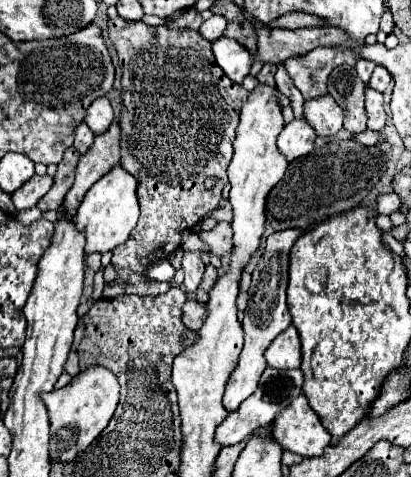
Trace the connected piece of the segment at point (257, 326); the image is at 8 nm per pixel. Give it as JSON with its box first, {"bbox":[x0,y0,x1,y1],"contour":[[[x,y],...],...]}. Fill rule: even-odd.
{"bbox":[224,229,300,413],"contour":[[[286,229],[286,231],[276,231],[266,239],[266,249],[258,261],[256,271],[252,273],[252,285],[248,289],[248,307],[244,311],[244,321],[242,321],[242,329],[244,329],[244,347],[238,359],[238,367],[234,369],[234,373],[230,375],[230,381],[226,385],[226,393],[224,393],[224,409],[228,413],[236,411],[240,407],[240,403],[244,399],[248,399],[248,395],[254,393],[254,389],[258,387],[260,375],[262,371],[268,367],[266,359],[264,359],[264,351],[268,349],[268,345],[276,339],[278,333],[282,333],[288,325],[290,325],[290,311],[286,305],[286,287],[288,287],[288,253],[296,241],[296,237],[300,237],[300,229]]]}

